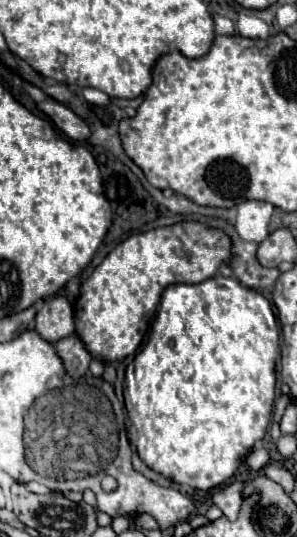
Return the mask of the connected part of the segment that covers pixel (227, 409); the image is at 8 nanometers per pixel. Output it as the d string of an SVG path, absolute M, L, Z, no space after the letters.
M213 276L201 284L167 286L149 342L125 371L124 405L132 426L129 438L137 438L139 458L175 484L209 490L227 482L253 444L263 440L271 422L277 354L277 322L271 304L259 292L223 276Z

